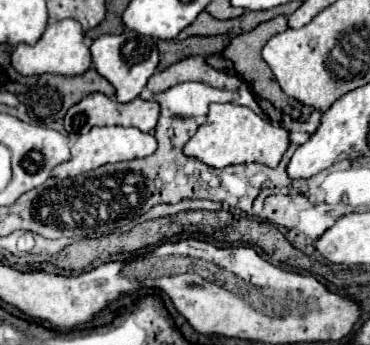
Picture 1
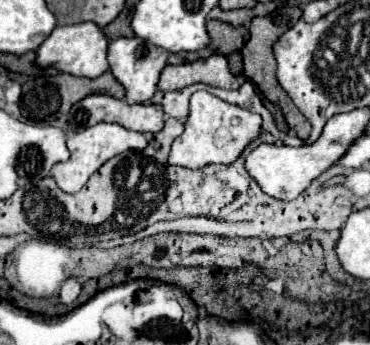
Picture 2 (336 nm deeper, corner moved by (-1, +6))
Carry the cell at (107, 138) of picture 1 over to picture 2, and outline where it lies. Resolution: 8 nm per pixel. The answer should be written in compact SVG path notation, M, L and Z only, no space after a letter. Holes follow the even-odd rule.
M101 122L101 124L95 124L91 128L77 130L73 136L67 138L67 148L71 152L71 158L67 162L55 164L53 170L51 170L51 176L55 178L57 186L63 192L77 192L77 190L81 190L85 186L89 176L95 170L99 170L107 160L111 160L113 156L117 156L117 154L121 154L125 150L145 150L147 144L149 142L147 142L145 134L141 134L141 132L133 132L133 130L121 128L119 124Z

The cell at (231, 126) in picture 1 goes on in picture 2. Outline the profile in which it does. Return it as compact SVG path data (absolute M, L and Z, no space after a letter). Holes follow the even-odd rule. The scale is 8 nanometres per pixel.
M201 90L195 92L189 100L189 116L185 122L185 130L171 146L169 164L183 168L203 168L205 164L231 164L259 134L261 116Z

